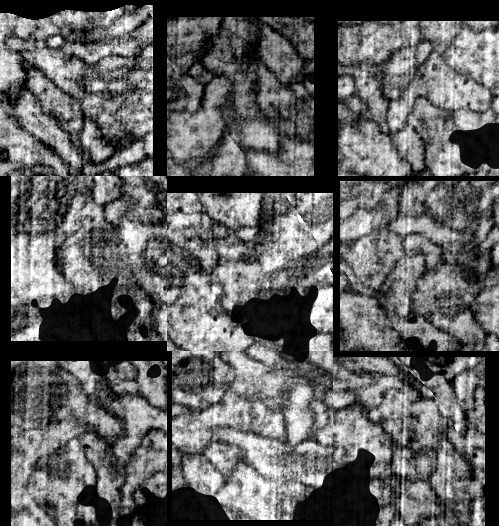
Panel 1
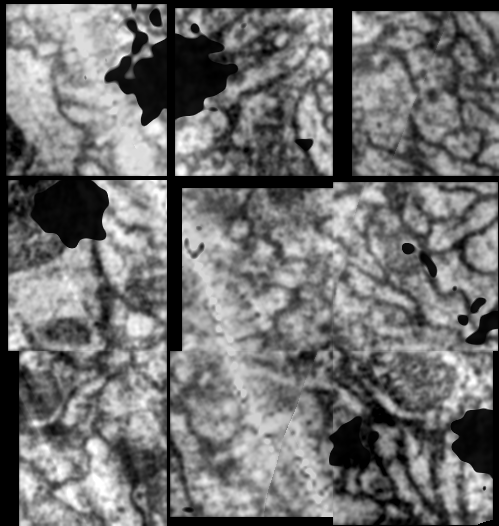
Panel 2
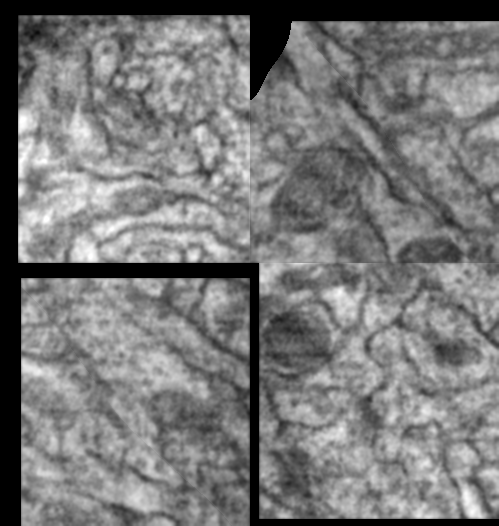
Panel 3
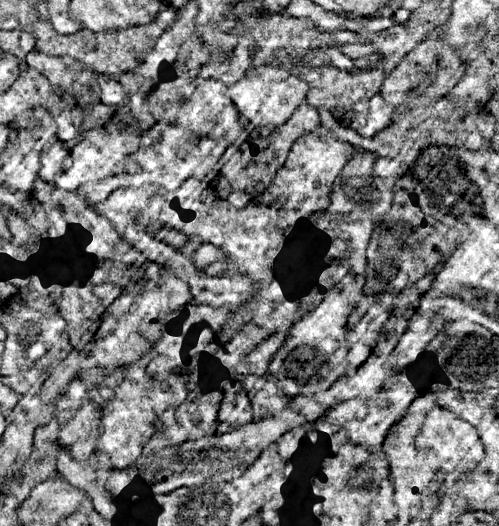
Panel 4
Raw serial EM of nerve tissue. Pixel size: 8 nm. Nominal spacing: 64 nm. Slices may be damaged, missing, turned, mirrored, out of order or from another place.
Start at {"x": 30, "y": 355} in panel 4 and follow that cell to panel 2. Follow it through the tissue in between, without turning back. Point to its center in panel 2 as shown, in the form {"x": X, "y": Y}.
{"x": 449, "y": 272}

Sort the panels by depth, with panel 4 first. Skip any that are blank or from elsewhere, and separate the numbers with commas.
4, 1, 3, 2

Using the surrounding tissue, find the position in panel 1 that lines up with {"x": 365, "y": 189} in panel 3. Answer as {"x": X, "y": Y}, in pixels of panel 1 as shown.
{"x": 99, "y": 189}

